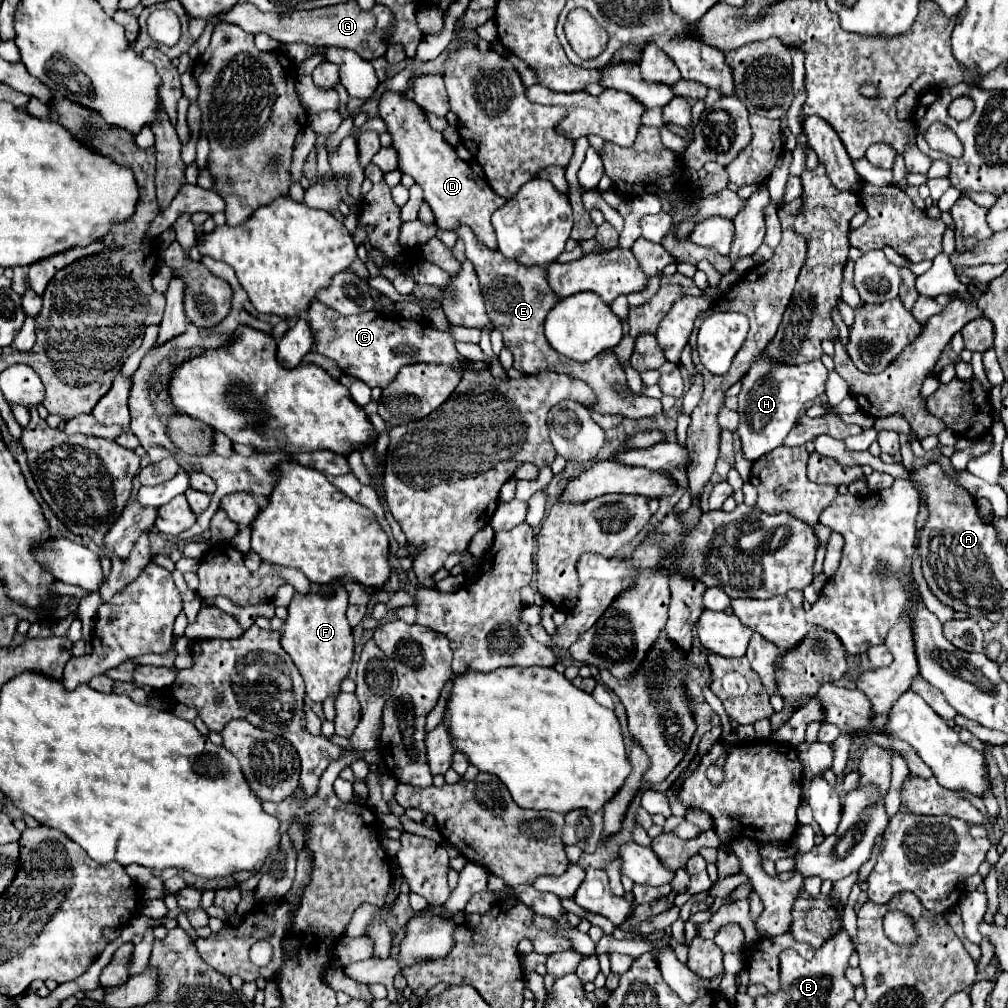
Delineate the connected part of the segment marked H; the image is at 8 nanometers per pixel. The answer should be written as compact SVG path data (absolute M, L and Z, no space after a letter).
M756 358L750 372L742 378L742 392L738 394L738 436L742 442L742 452L746 460L754 462L762 454L772 452L774 448L782 446L784 438L792 430L794 422L802 406L808 400L818 398L824 394L828 370L820 360L812 360L802 366L786 366L786 364L768 364L768 360Z

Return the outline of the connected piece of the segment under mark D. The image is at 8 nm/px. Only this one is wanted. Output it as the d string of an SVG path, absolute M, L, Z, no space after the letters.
M384 92L380 98L380 118L388 124L388 132L394 138L394 148L400 156L400 170L410 174L416 184L422 186L424 200L432 206L438 228L456 232L462 224L466 224L480 244L496 250L496 236L492 232L490 216L506 200L498 196L484 178L476 176L468 162L458 158L456 150L444 142L440 132L430 128L428 120L412 100L398 92Z

